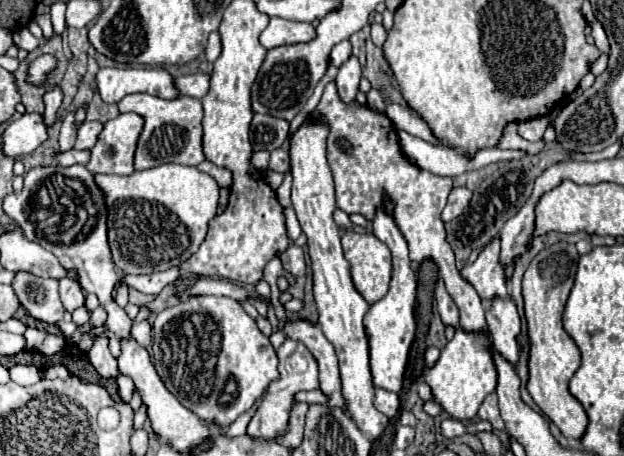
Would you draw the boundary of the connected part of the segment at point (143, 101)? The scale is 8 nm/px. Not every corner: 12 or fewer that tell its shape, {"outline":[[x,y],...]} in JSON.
{"outline":[[132,94],[120,114],[144,128],[134,170],[166,162],[198,166],[202,104]]}

